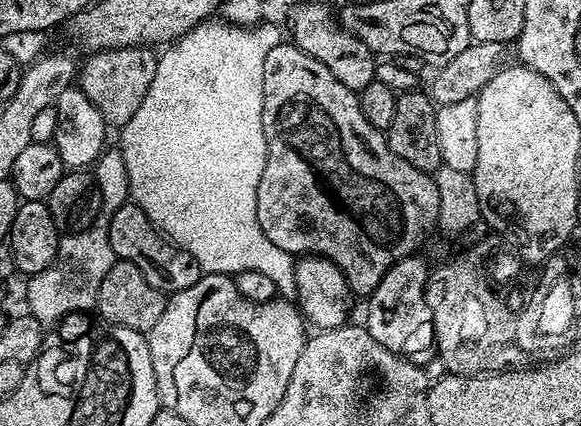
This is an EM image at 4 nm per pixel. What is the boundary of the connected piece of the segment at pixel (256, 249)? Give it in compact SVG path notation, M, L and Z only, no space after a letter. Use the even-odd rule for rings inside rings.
M208 19L203 23L207 29L196 27L199 33L190 29L158 54L157 71L145 99L141 99L141 107L121 127L123 138L117 145L123 152L128 172L130 200L145 211L160 233L189 251L203 273L234 275L250 269L261 271L261 275L273 279L276 290L284 298L298 298L296 258L269 243L257 223L257 187L267 158L263 130L265 55L280 44L279 29L260 23L243 32L243 85L239 85L239 49L223 49L223 33L219 33L228 22ZM223 113L243 113L243 129L223 129Z

